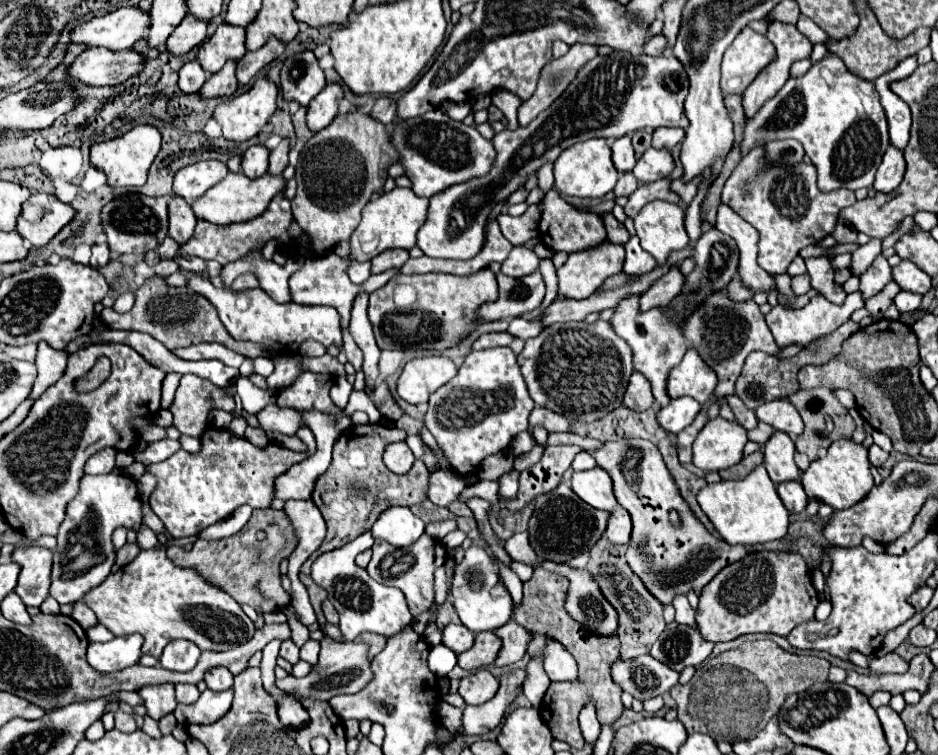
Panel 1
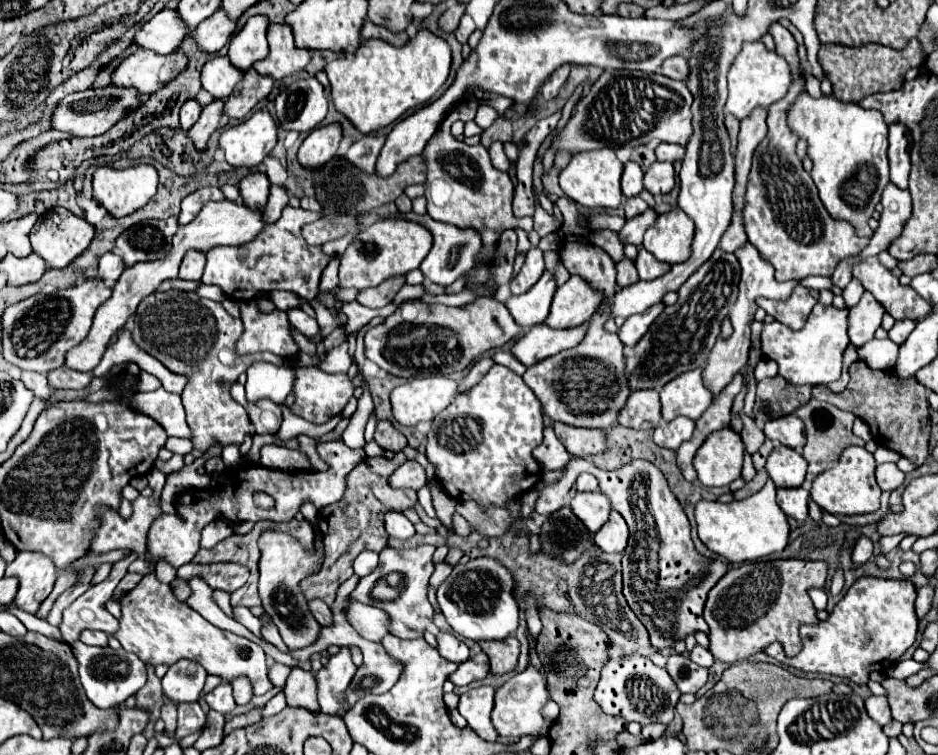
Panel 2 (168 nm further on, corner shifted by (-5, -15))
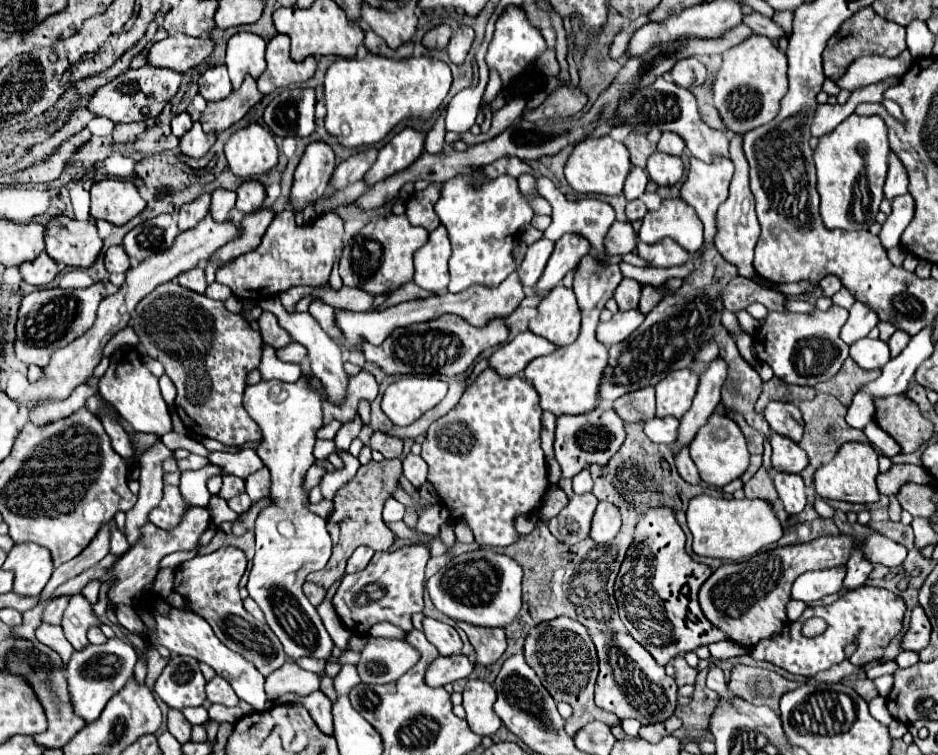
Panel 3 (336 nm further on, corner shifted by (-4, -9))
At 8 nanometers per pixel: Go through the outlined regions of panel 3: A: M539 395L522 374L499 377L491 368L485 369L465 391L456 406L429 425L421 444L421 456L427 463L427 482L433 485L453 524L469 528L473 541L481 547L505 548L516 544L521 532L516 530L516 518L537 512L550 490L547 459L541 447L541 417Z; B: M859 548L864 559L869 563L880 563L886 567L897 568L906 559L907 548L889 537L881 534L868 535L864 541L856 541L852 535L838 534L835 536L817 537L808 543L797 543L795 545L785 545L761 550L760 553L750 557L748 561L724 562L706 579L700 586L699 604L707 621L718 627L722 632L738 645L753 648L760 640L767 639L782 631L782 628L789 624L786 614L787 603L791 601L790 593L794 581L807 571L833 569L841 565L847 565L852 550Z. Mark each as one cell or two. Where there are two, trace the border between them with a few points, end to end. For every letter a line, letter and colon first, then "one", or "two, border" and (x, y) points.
A: one
B: one

